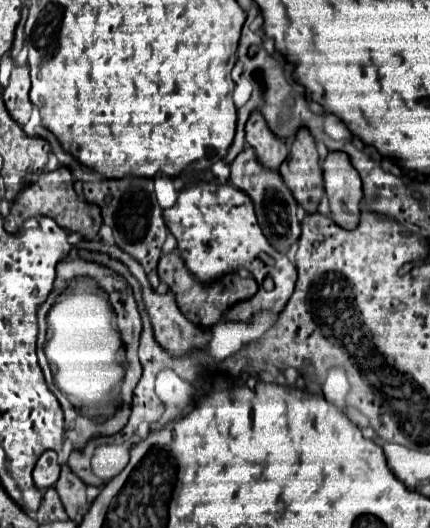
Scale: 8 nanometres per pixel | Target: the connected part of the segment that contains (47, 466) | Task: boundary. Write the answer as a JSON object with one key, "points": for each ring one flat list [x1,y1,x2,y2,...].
{"points":[[48,450,36,462,36,468,34,468,34,484,40,490,46,490,46,488,52,488,56,484,58,476,60,476,60,466,56,462,56,452]]}

